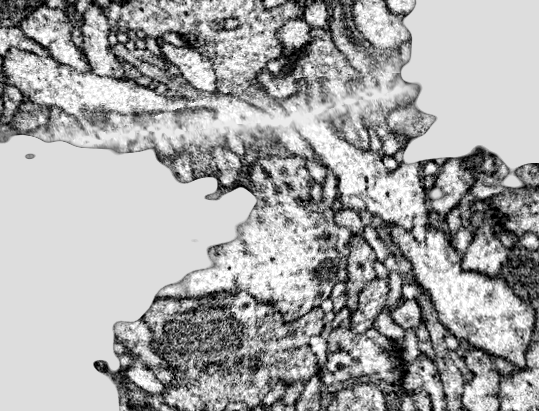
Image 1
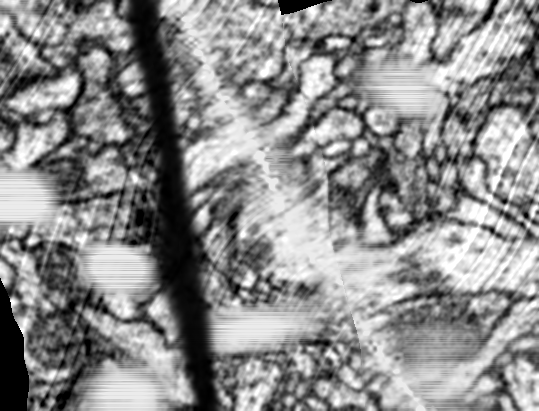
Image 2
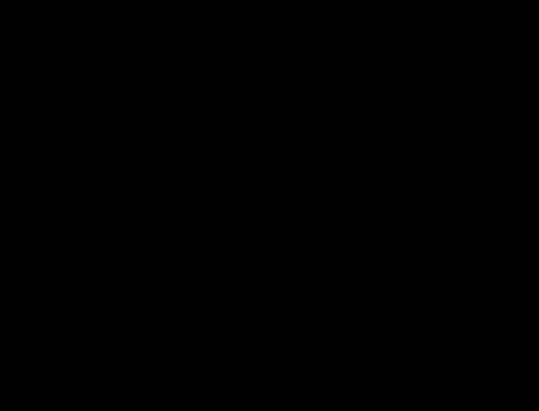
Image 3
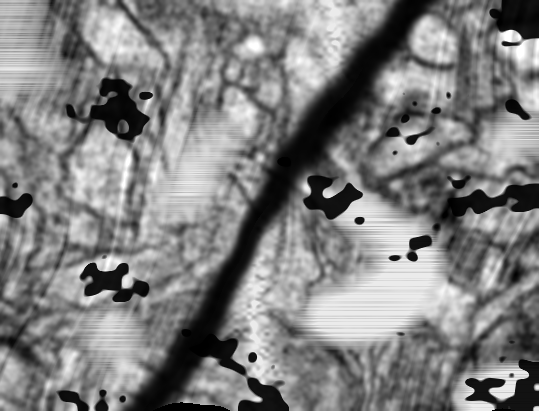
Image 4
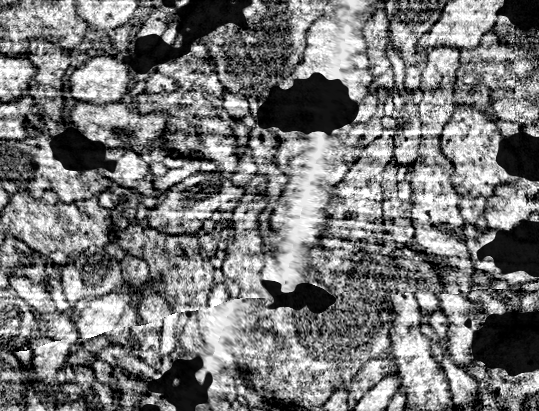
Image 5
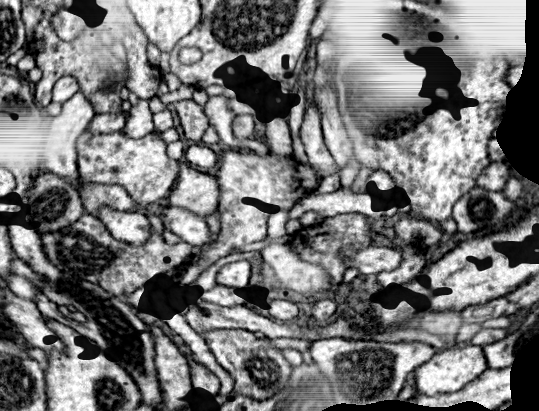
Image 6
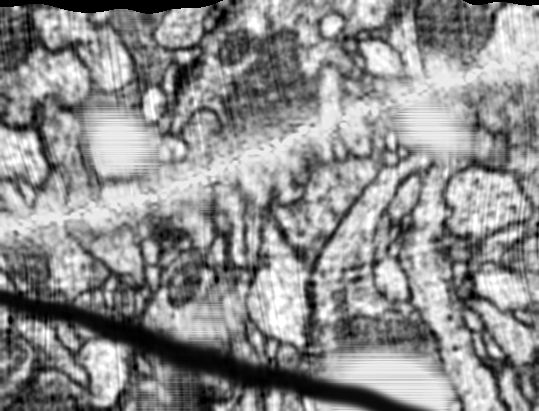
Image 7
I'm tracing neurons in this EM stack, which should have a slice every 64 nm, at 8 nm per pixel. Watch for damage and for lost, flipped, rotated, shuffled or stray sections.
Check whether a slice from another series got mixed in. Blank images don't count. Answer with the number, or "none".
6

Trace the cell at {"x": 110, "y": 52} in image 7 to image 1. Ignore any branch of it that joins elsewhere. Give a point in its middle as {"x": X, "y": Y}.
{"x": 373, "y": 20}

